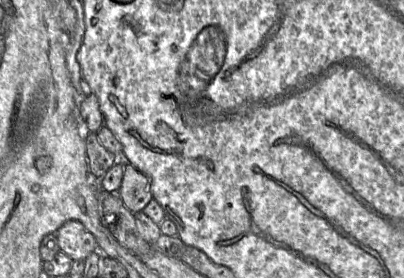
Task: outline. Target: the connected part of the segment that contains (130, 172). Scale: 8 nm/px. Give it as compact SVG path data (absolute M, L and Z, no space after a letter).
M124 163L124 174L118 195L132 213L141 212L153 198L147 176L129 163Z

